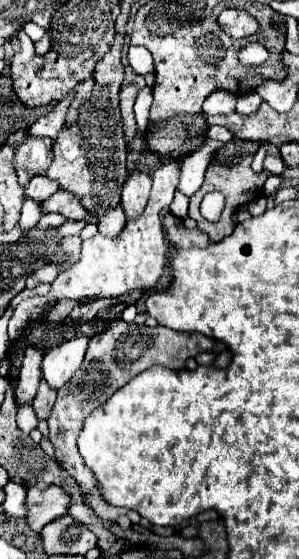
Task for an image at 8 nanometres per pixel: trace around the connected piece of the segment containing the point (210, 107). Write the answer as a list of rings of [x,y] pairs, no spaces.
[[[223,90],[211,94],[211,98],[205,100],[203,112],[205,114],[231,114],[235,112],[235,94],[223,94]]]

